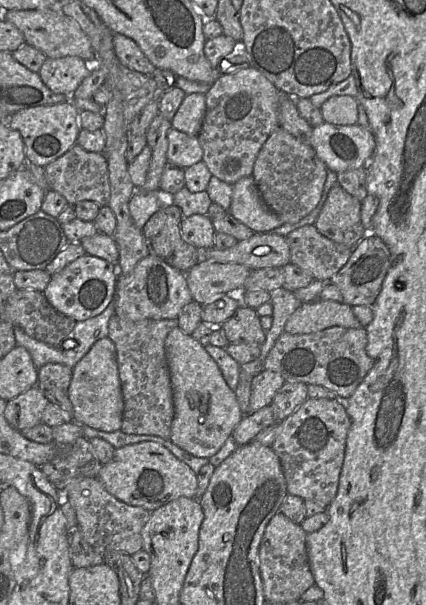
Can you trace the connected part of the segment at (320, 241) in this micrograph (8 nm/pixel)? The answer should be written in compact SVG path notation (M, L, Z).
M315 224L305 225L285 236L290 248L290 262L309 273L314 280L331 282L332 277L348 262L353 248L336 243L322 235Z

